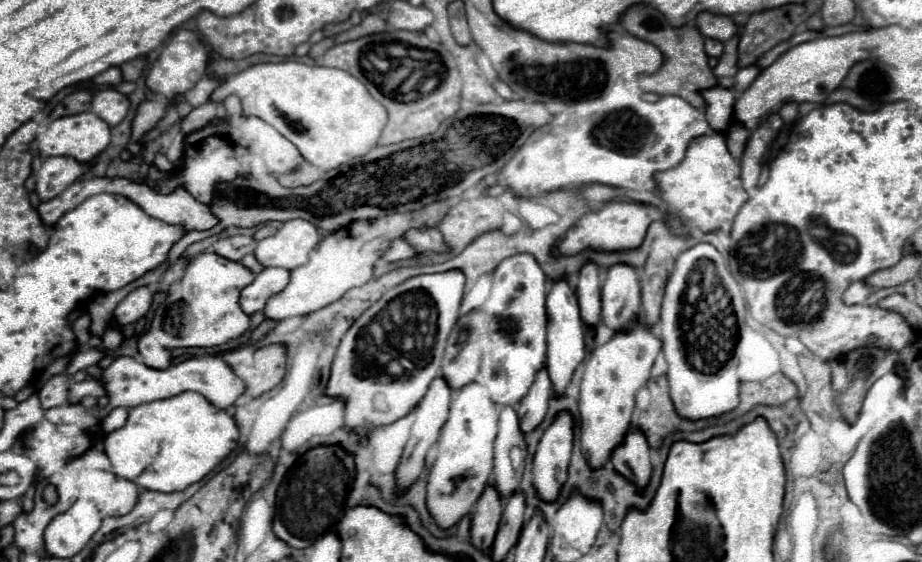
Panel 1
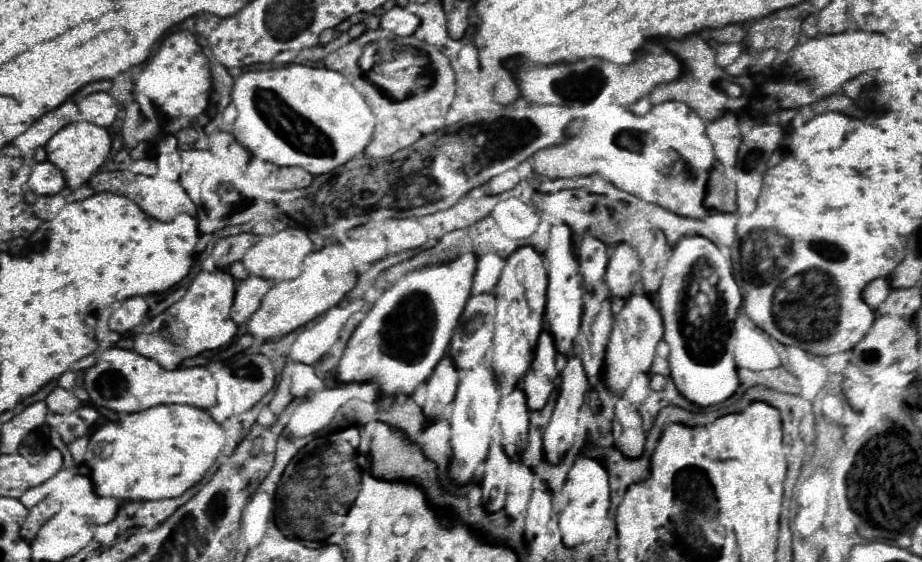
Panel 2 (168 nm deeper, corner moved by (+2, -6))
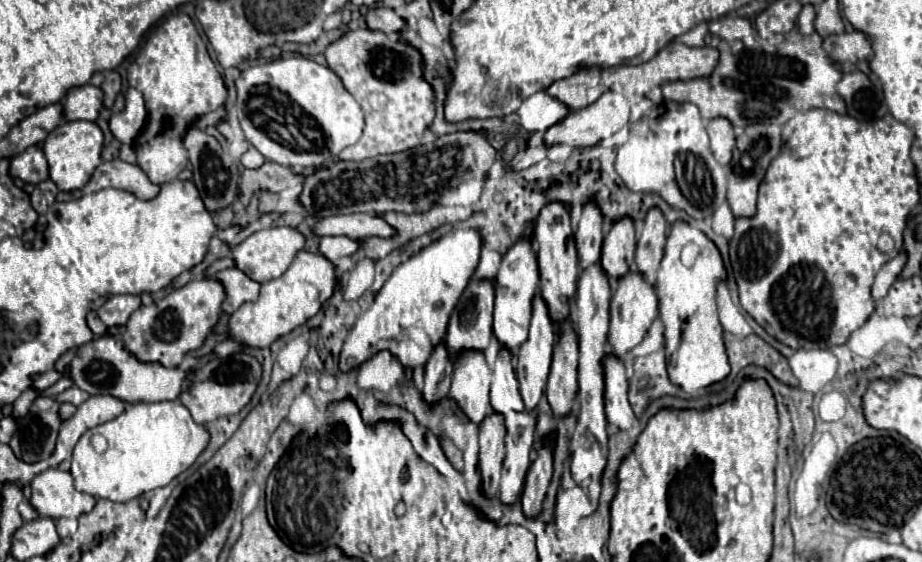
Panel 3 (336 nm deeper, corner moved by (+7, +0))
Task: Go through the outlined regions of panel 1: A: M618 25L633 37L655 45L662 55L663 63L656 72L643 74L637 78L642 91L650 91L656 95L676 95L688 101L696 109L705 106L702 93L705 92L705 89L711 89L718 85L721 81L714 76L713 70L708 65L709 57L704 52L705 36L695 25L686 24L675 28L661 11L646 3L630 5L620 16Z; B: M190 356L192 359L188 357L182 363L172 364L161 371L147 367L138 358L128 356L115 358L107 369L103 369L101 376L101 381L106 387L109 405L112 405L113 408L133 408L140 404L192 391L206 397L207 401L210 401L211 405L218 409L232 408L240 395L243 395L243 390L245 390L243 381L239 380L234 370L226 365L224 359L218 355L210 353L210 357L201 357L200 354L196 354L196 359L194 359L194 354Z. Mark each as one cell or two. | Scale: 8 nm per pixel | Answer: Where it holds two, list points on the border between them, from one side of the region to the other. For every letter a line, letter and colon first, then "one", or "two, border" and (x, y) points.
A: one
B: one

